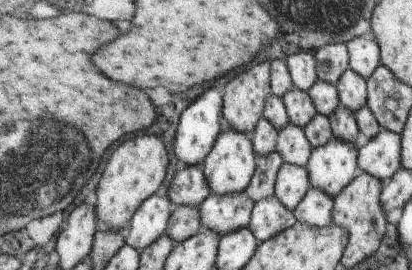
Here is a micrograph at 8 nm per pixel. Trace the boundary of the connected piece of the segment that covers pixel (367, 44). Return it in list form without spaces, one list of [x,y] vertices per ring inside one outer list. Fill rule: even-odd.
[[[372,31],[364,36],[358,36],[347,44],[349,54],[349,69],[362,76],[364,80],[381,65],[380,49]]]

